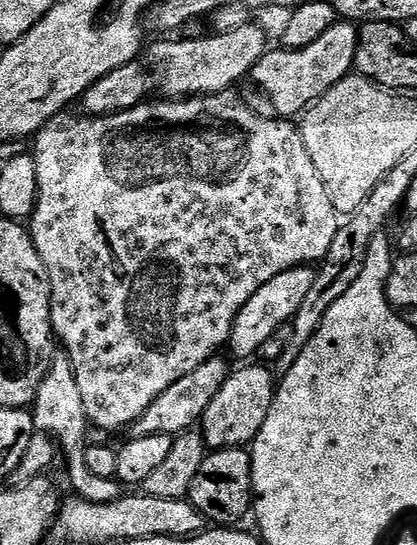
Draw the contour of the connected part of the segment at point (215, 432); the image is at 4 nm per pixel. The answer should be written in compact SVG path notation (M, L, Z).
M240 365L237 371L235 368L229 374L226 385L218 389L214 401L206 405L206 413L200 418L198 430L204 436L205 445L212 451L220 451L224 447L247 448L256 440L262 425L266 425L266 417L272 411L278 386L273 368L268 365L248 366L252 365Z

